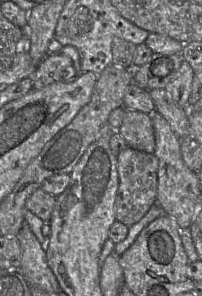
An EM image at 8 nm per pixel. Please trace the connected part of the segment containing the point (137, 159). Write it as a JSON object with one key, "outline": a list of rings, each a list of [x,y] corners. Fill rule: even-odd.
{"outline":[[[124,148],[117,154],[119,185],[115,198],[116,220],[126,226],[138,223],[156,204],[158,186],[158,159],[152,153],[145,153],[132,148]]]}

